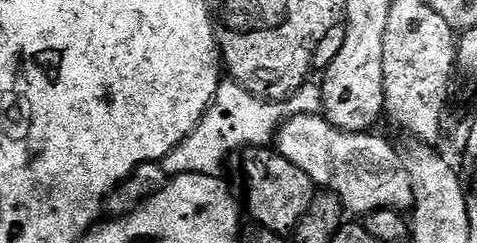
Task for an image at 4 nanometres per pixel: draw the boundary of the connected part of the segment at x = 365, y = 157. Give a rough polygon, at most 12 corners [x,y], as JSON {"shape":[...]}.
{"shape":[[321,114],[289,116],[275,148],[346,213],[413,198],[402,153]]}

